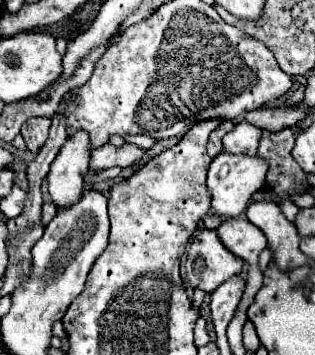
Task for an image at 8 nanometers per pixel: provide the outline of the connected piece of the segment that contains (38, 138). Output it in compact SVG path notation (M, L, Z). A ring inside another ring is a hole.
M29 118L23 126L21 126L21 134L25 138L27 150L37 154L39 148L45 144L47 134L49 134L49 126L51 126L51 118Z

